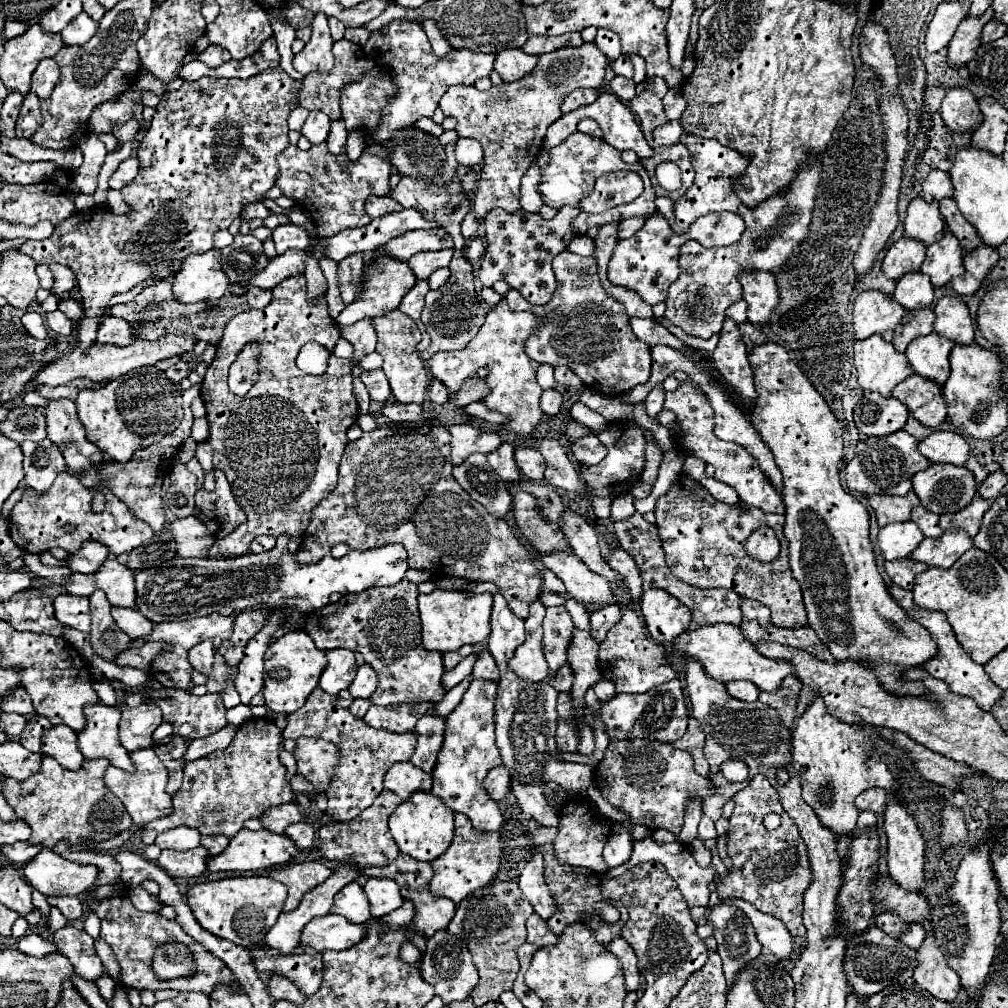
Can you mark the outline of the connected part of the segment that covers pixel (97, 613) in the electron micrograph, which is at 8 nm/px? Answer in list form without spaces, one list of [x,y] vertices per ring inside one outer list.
[[[94,591],[90,595],[90,611],[92,611],[92,629],[90,629],[90,643],[94,651],[114,661],[114,657],[130,647],[128,635],[114,623],[110,615],[110,603],[102,591]]]

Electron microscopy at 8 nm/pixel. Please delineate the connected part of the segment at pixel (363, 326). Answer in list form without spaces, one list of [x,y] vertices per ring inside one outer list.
[[[362,319],[350,327],[340,327],[340,335],[346,341],[350,341],[350,345],[354,347],[354,357],[350,359],[354,363],[354,367],[358,367],[362,357],[372,353],[376,347],[376,335],[374,335],[370,319]]]

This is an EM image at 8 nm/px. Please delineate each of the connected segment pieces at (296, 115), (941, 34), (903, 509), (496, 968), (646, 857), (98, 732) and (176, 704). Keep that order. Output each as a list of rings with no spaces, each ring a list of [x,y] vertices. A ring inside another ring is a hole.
[[[296,107],[296,111],[292,111],[290,117],[288,117],[288,127],[294,129],[294,131],[300,131],[304,119],[308,117],[308,113],[310,113],[310,111],[306,111],[304,107]]]
[[[944,1],[936,7],[934,19],[926,33],[928,51],[944,51],[958,27],[958,23],[968,15],[968,1]]]
[[[910,491],[904,497],[892,497],[892,495],[874,495],[870,497],[870,505],[876,513],[878,525],[890,525],[890,523],[898,523],[898,521],[908,521],[912,507],[920,505],[920,499],[914,491]]]
[[[516,881],[490,883],[458,903],[456,915],[450,921],[448,931],[452,935],[458,935],[460,939],[466,939],[466,945],[478,967],[480,983],[472,991],[476,1007],[482,1007],[488,1001],[498,1001],[502,991],[512,989],[518,975],[516,949],[526,941],[526,921],[532,913],[534,909],[518,889]]]
[[[652,837],[638,839],[638,841],[634,841],[632,859],[626,861],[624,865],[620,865],[620,867],[612,867],[612,869],[608,869],[606,875],[610,875],[610,877],[618,877],[618,875],[622,875],[624,871],[628,871],[632,865],[636,865],[636,863],[644,863],[644,861],[658,861],[658,863],[662,863],[662,865],[668,869],[668,873],[670,873],[672,879],[676,881],[678,889],[682,891],[682,897],[684,897],[684,901],[686,901],[688,907],[696,907],[696,905],[706,907],[706,905],[708,905],[708,897],[710,897],[708,883],[714,879],[714,869],[712,869],[712,867],[706,867],[706,869],[698,867],[698,863],[694,861],[694,857],[692,857],[692,853],[688,851],[688,847],[682,845],[682,843],[676,843],[676,841],[674,841],[674,843],[656,843]]]
[[[88,703],[84,707],[86,727],[78,733],[78,747],[86,759],[104,757],[110,765],[134,771],[134,763],[128,759],[128,751],[118,743],[120,709],[104,703]]]
[[[150,681],[138,685],[138,687],[128,687],[126,693],[138,693],[142,695],[142,701],[144,703],[150,703],[150,701],[156,701],[156,705],[160,707],[162,711],[162,719],[166,723],[172,723],[174,725],[174,733],[180,735],[180,737],[186,737],[186,739],[198,739],[198,737],[208,737],[220,729],[224,729],[228,725],[226,721],[226,707],[222,703],[222,697],[220,695],[212,695],[212,693],[206,693],[202,697],[196,697],[188,691],[180,691],[180,689],[148,689]]]

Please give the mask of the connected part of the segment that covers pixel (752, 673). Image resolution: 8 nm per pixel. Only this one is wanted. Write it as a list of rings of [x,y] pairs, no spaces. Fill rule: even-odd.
[[[718,623],[718,625],[704,625],[704,627],[698,627],[694,631],[686,631],[686,633],[678,635],[674,639],[672,649],[680,657],[698,659],[698,663],[704,667],[706,675],[716,679],[716,681],[722,681],[724,685],[728,681],[748,679],[760,691],[776,691],[776,687],[782,683],[782,679],[786,675],[794,673],[794,667],[790,667],[790,663],[762,657],[754,649],[754,645],[750,641],[742,639],[742,631],[740,631],[738,625],[722,625],[722,623]]]

